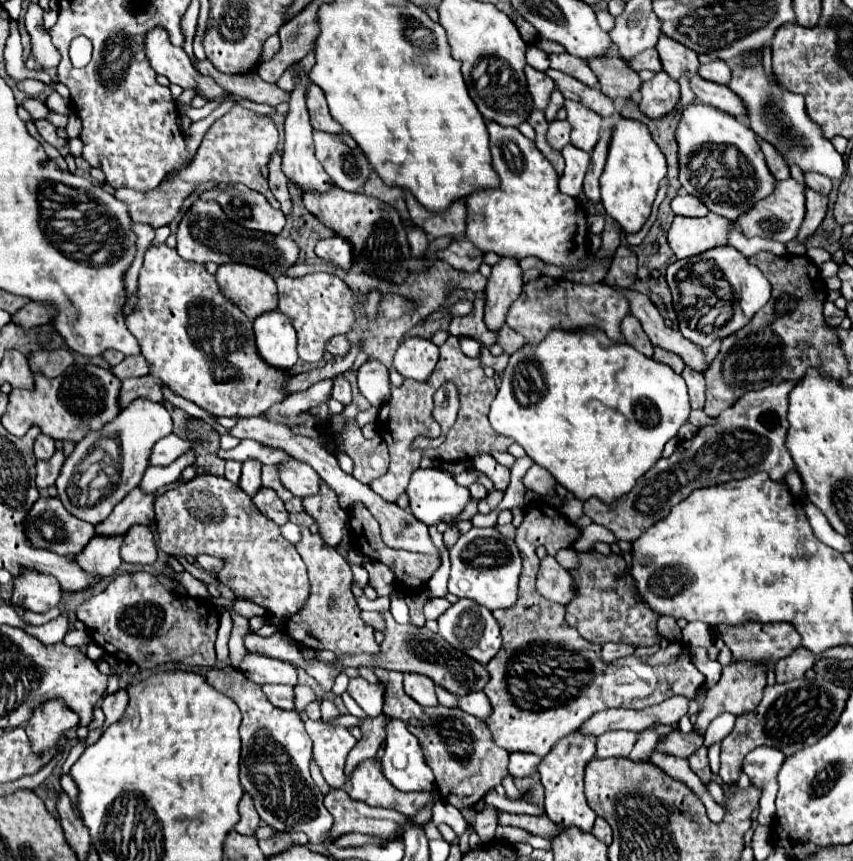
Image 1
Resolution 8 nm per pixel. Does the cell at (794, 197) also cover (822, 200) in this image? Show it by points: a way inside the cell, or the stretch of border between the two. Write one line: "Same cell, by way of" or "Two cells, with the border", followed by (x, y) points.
Two cells, with the border (797, 240), (797, 236), (801, 232), (801, 226), (806, 216), (805, 190)

